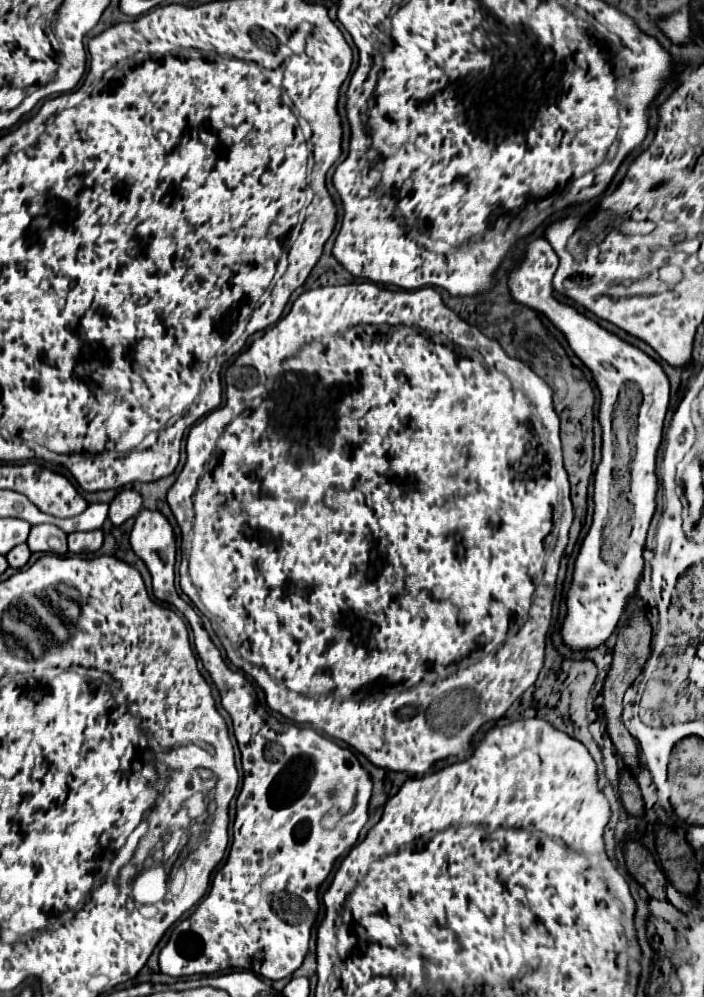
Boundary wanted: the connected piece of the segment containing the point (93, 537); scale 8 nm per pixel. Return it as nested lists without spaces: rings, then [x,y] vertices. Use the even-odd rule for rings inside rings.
[[[102,529],[86,531],[86,533],[70,533],[68,535],[68,549],[72,553],[84,553],[84,551],[98,551],[102,547],[104,533]]]

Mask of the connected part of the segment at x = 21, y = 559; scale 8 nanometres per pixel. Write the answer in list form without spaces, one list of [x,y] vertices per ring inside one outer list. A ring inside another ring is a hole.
[[[22,543],[20,547],[14,547],[14,549],[6,555],[6,559],[8,559],[10,567],[14,567],[14,569],[24,567],[24,565],[28,563],[28,559],[30,559],[30,549],[28,549],[28,545]]]

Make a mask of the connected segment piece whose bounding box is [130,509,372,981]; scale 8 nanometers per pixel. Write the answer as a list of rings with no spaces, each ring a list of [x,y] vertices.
[[[142,509],[138,513],[130,535],[130,545],[152,575],[154,597],[170,603],[188,619],[194,631],[198,657],[220,691],[222,707],[232,717],[234,737],[238,741],[238,749],[242,751],[244,769],[244,785],[236,799],[236,819],[232,825],[232,847],[228,859],[216,873],[208,897],[204,897],[196,911],[170,933],[168,943],[160,951],[160,971],[170,977],[190,977],[210,975],[226,969],[246,969],[272,981],[290,977],[302,965],[308,953],[310,929],[318,915],[318,887],[328,877],[334,861],[346,849],[352,849],[358,833],[368,821],[368,801],[372,795],[370,775],[360,767],[350,749],[338,747],[334,741],[318,735],[310,727],[298,727],[272,719],[256,703],[256,693],[250,681],[242,673],[228,669],[220,651],[202,627],[198,613],[176,593],[176,539],[172,525],[160,511]]]

